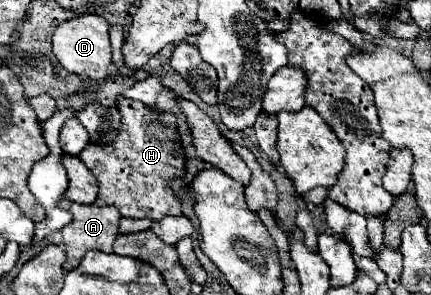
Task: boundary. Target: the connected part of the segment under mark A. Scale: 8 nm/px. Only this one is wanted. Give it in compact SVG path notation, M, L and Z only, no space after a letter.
M67 199L61 201L61 207L71 211L73 213L73 221L61 229L61 235L63 235L63 243L65 243L65 253L67 253L67 261L65 261L65 271L73 271L83 253L91 251L91 249L97 249L101 253L113 253L113 241L117 239L119 231L119 221L121 221L121 215L119 211L115 211L115 207L97 207L97 205L79 205L79 203L71 203Z

